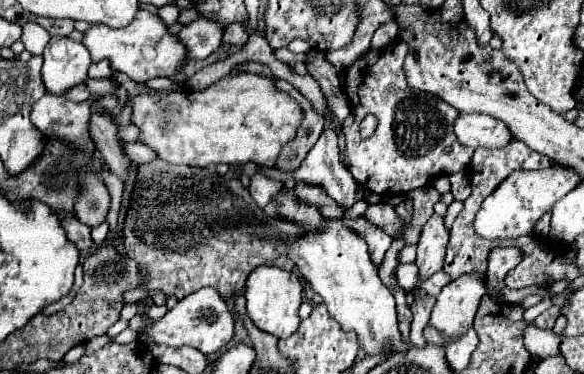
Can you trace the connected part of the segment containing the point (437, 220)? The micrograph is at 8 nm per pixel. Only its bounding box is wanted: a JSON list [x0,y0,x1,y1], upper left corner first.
[417,214,449,280]

